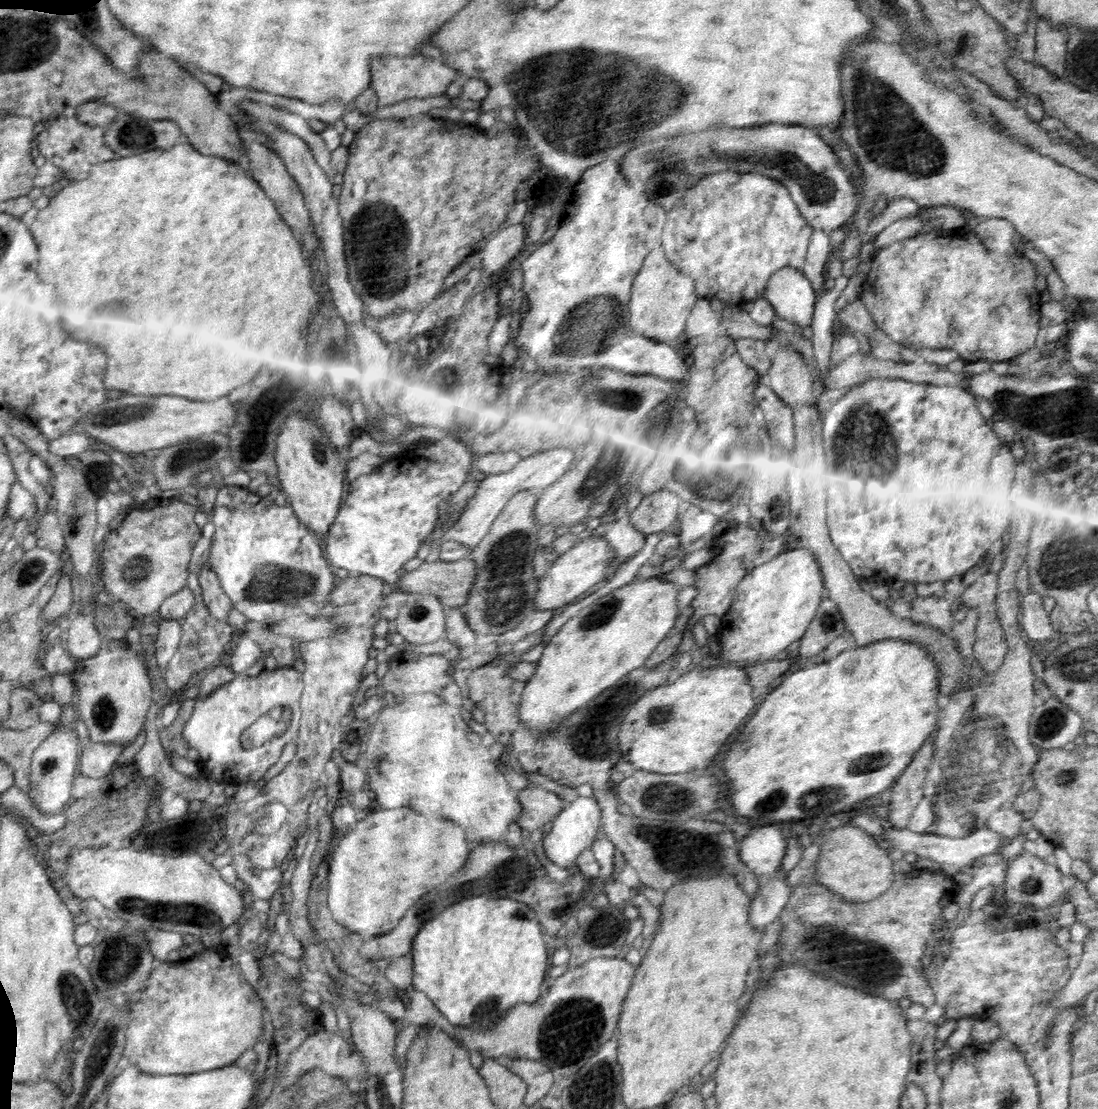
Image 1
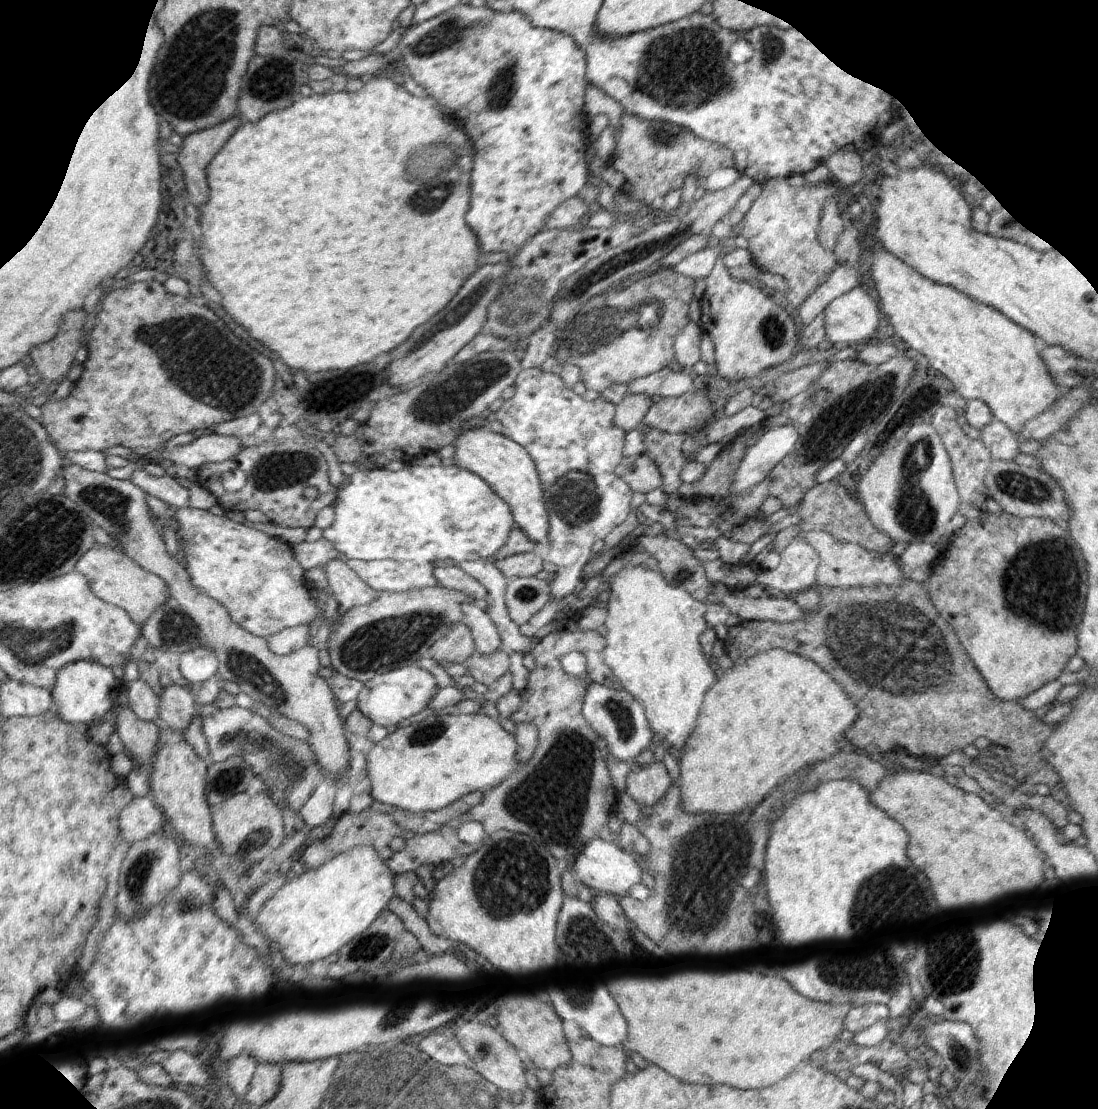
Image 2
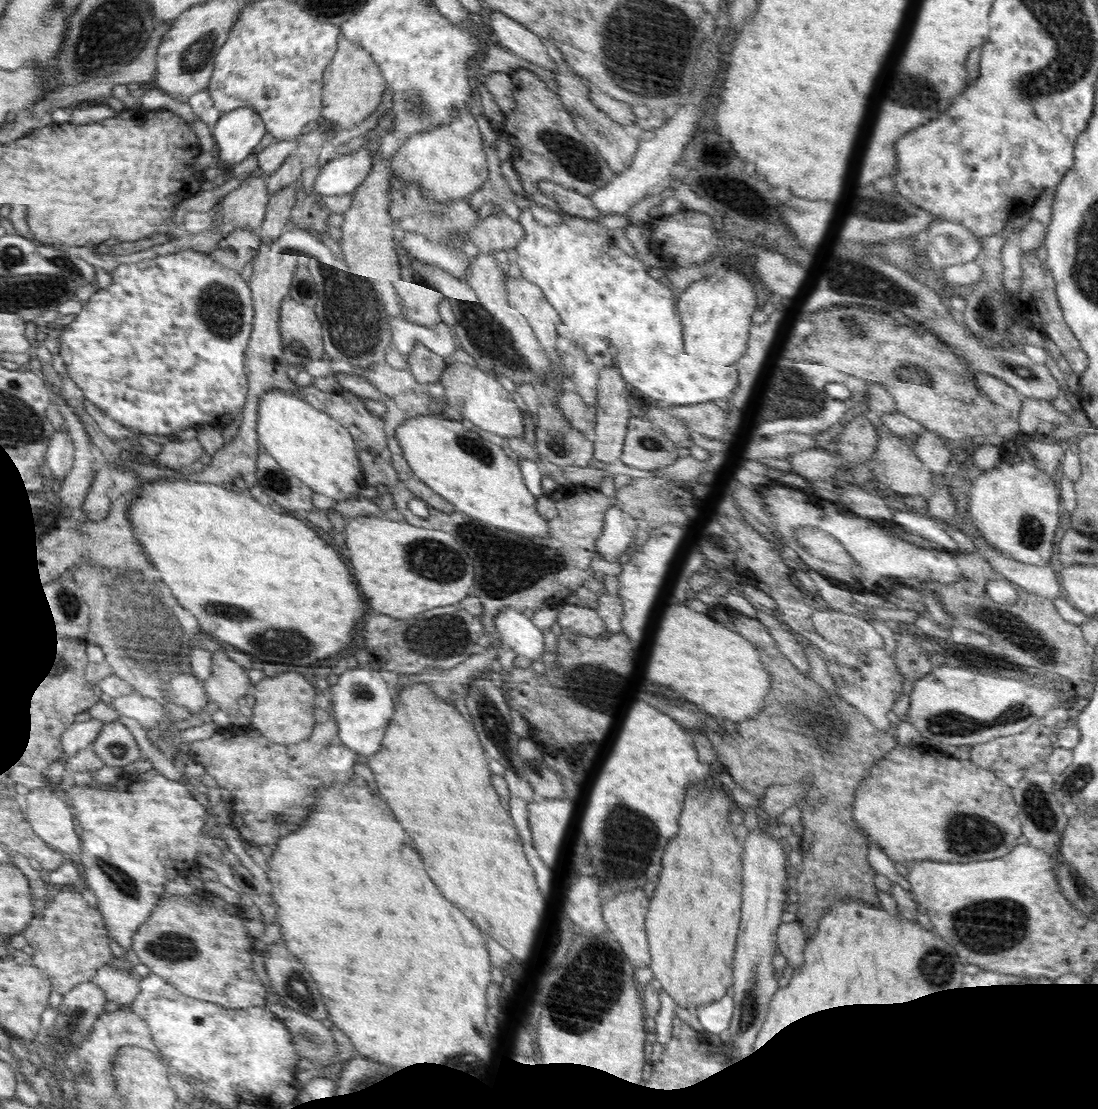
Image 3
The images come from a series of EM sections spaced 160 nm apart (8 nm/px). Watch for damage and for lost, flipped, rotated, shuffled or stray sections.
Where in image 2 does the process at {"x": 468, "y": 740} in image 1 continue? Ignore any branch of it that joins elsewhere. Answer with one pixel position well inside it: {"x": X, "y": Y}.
{"x": 652, "y": 647}

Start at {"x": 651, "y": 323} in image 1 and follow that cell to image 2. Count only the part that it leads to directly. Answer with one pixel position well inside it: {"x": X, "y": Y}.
{"x": 116, "y": 577}

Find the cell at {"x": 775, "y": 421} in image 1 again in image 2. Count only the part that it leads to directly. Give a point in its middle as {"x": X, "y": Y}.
{"x": 177, "y": 704}

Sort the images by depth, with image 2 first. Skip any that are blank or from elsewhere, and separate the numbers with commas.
2, 3, 1

